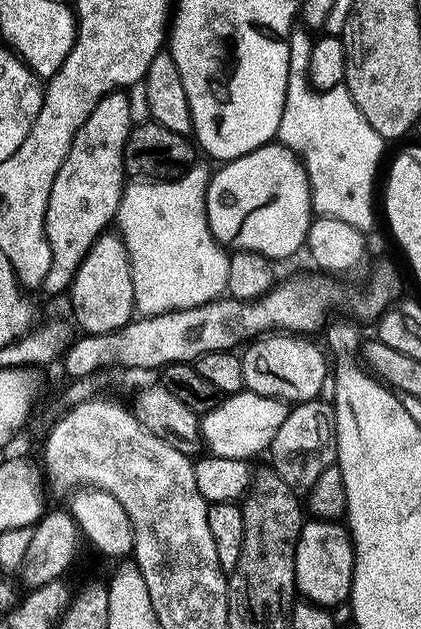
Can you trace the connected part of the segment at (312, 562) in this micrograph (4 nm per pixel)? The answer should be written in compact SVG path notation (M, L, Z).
M309 519L305 523L296 555L296 591L309 604L336 610L339 604L347 605L352 599L354 570L356 569L356 547L352 544L352 533L340 522Z

